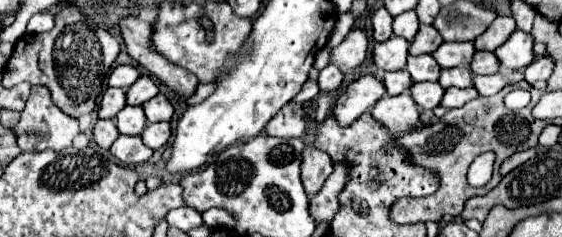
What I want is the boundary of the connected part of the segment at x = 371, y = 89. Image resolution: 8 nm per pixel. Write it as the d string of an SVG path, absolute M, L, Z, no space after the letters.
M365 75L353 83L335 99L331 115L343 127L351 125L361 113L369 111L385 95L385 85L373 75Z

